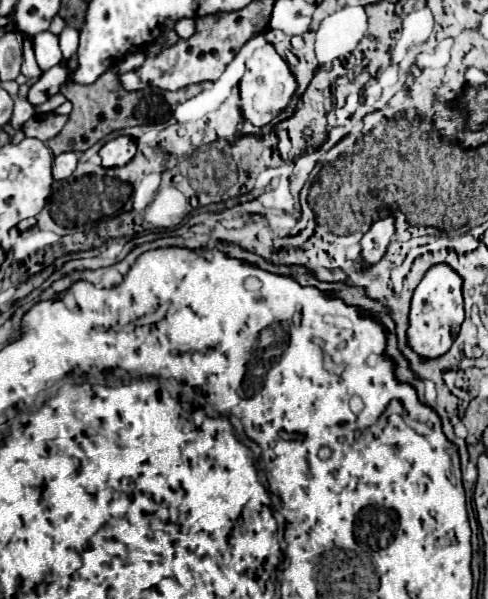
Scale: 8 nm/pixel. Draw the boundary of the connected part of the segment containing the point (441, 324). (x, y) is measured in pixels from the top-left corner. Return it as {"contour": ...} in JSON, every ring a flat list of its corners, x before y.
{"contour":[[447,264,433,266,421,284,413,292,411,310,409,310,409,328,407,328,407,344,421,360,433,360,443,356,463,322,463,296,461,296,461,276,455,274]]}

